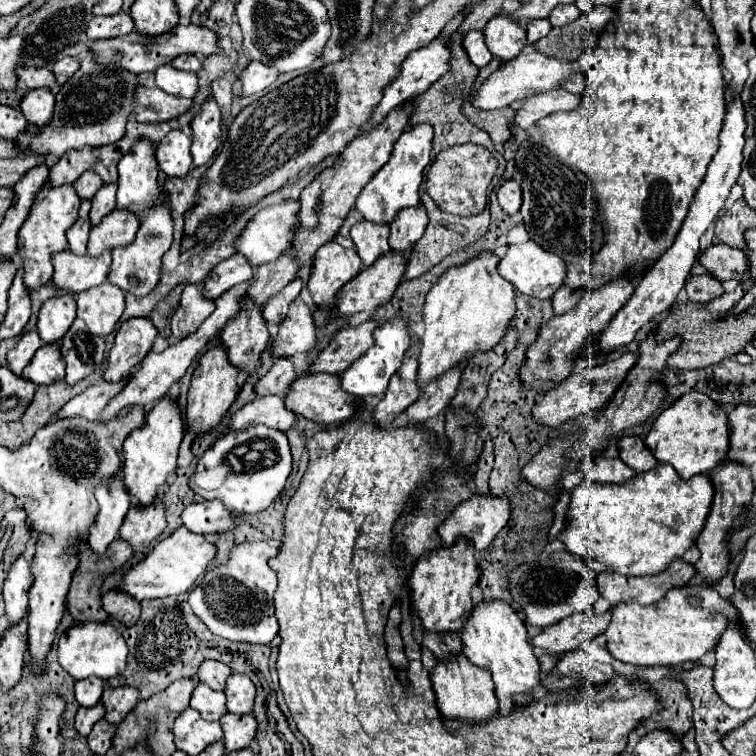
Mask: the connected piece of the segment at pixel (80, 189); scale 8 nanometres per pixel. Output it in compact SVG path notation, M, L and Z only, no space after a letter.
M86 171L86 173L82 173L82 175L78 177L78 181L74 181L72 187L76 189L76 195L78 195L80 199L92 199L94 193L102 187L102 181L100 181L100 177L96 177L96 173Z

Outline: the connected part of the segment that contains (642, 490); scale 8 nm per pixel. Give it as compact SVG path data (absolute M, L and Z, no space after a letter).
M660 463L652 471L638 473L620 485L584 479L578 487L568 491L568 497L570 501L564 515L564 527L556 535L558 541L566 545L568 553L590 561L600 561L620 575L648 575L660 573L664 565L670 565L670 561L682 557L682 553L694 543L694 537L698 537L704 527L712 505L712 483L706 475L696 475L684 481L672 465Z

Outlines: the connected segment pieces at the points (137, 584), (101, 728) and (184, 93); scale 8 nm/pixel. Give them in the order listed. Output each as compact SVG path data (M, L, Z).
M178 527L170 537L158 541L156 547L140 563L132 565L124 573L122 583L114 587L114 591L128 593L136 601L186 593L194 585L194 581L206 571L206 567L212 563L214 557L216 557L214 543L206 541L204 535L196 535L184 527Z
M100 719L94 725L94 729L90 731L90 735L86 737L90 751L96 753L96 755L106 755L106 751L112 747L114 733L116 733L116 725L108 723L106 719Z
M160 65L154 71L154 79L156 85L172 95L180 95L180 97L188 97L192 99L198 93L198 79L194 73L188 71L178 71L172 65Z

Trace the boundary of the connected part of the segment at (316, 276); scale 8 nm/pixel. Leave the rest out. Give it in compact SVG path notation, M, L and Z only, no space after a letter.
M336 241L324 243L312 261L312 273L308 279L308 291L318 307L330 309L336 301L336 293L350 279L360 273L360 257L354 249L346 249Z

